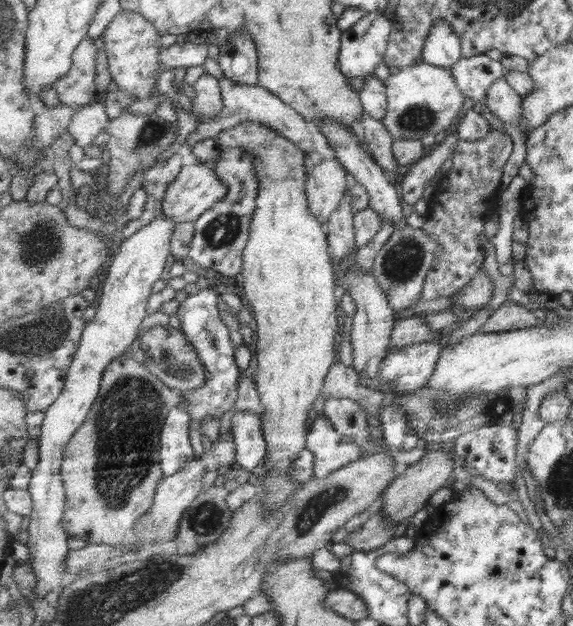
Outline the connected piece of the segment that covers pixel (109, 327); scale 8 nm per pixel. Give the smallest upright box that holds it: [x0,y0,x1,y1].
[26,214,179,600]

